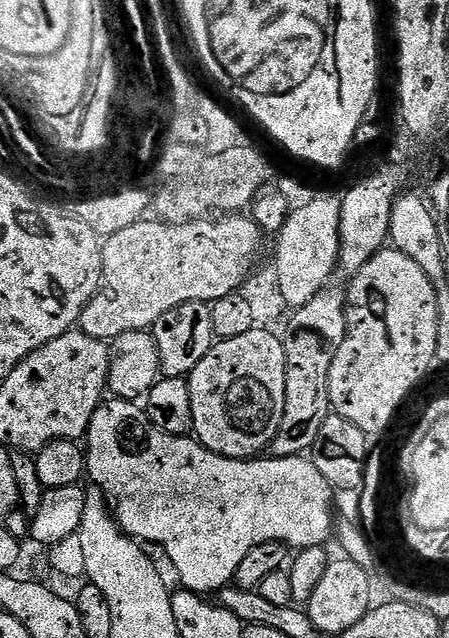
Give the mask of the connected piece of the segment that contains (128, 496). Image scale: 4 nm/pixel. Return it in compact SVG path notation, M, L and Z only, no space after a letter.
M116 398L106 399L95 410L83 444L88 479L93 479L90 481L105 493L105 499L115 509L117 523L121 525L128 536L133 537L138 542L159 542L163 546L163 550L167 550L171 562L175 562L175 570L179 570L181 584L190 592L217 594L220 593L222 588L230 587L234 583L239 570L239 562L243 562L243 558L247 558L247 554L251 554L251 550L255 550L255 546L263 546L267 542L279 542L293 550L320 548L328 545L330 543L328 540L331 540L334 535L333 496L335 496L335 490L329 485L327 478L323 478L323 474L319 474L319 470L313 464L312 459L306 458L304 455L273 456L268 458L269 460L265 460L266 458L232 460L207 450L192 435L172 436L163 430L159 430L159 426L155 426L151 422L148 412L140 403Z

